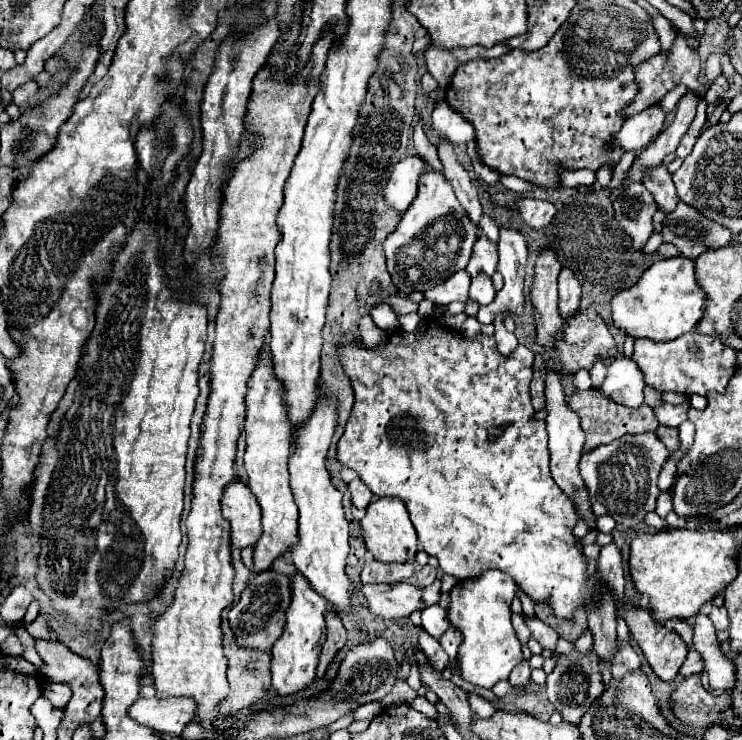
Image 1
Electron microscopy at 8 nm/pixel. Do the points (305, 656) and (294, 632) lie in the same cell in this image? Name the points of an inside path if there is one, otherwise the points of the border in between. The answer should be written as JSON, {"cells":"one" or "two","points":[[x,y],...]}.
{"cells":"one","points":[[297,644]]}

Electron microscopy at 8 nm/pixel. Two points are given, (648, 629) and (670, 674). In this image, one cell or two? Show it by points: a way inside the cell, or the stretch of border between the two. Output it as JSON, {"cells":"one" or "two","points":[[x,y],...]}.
{"cells":"one","points":[[664,672]]}

